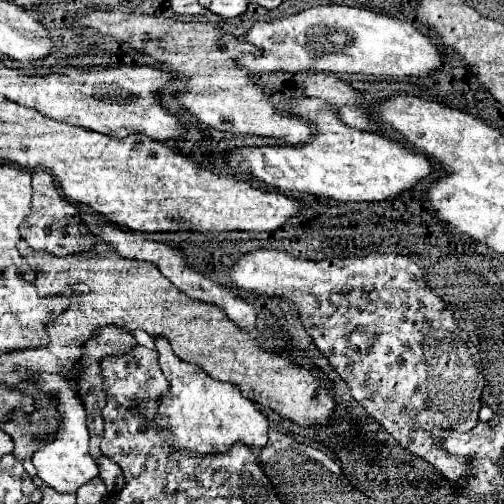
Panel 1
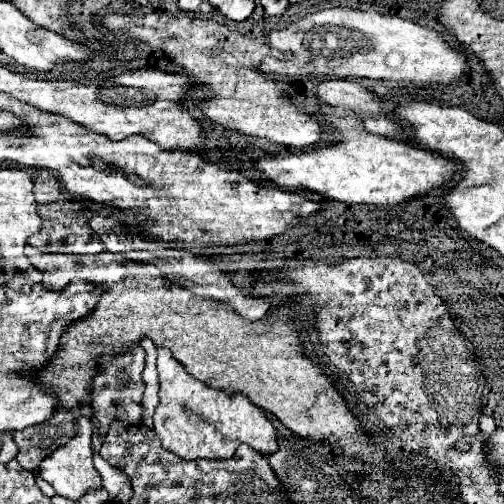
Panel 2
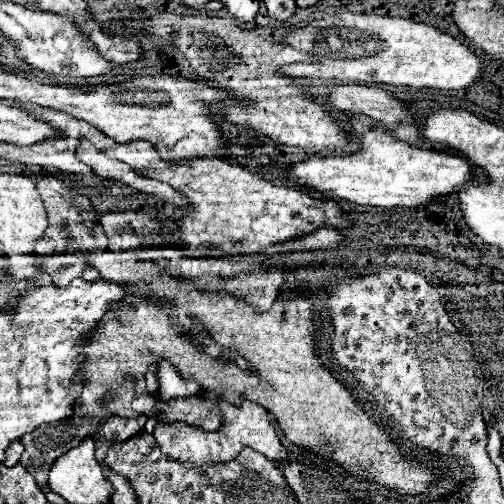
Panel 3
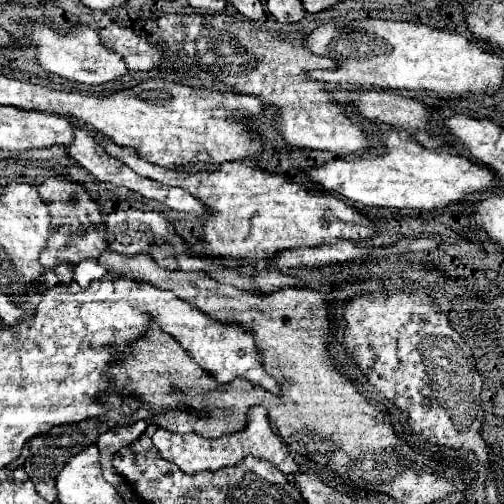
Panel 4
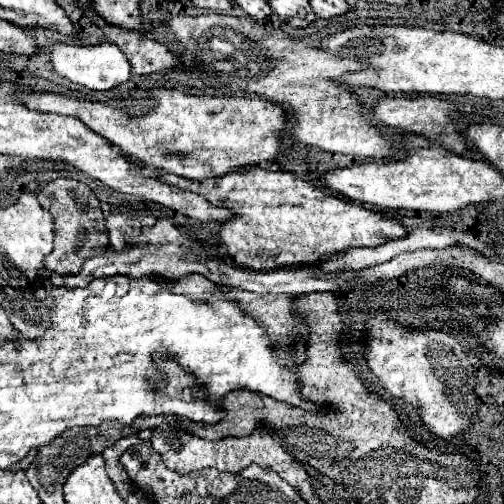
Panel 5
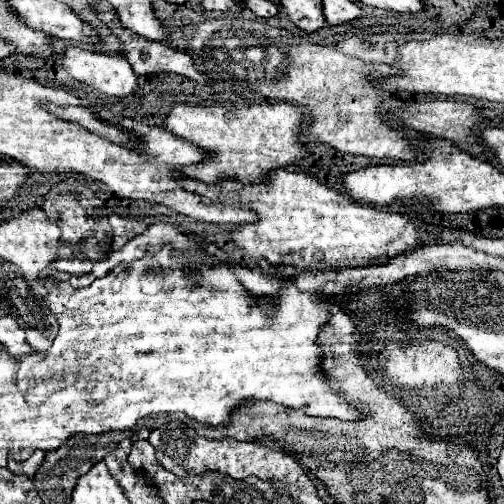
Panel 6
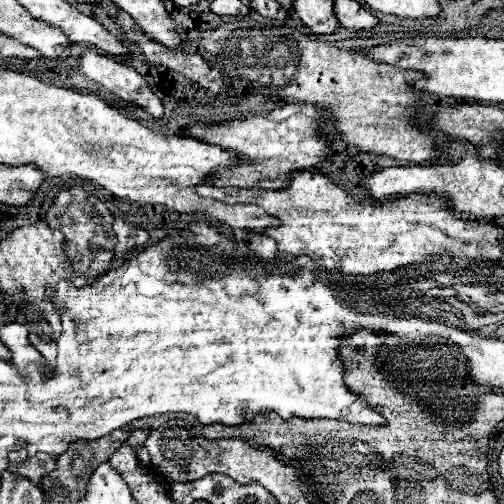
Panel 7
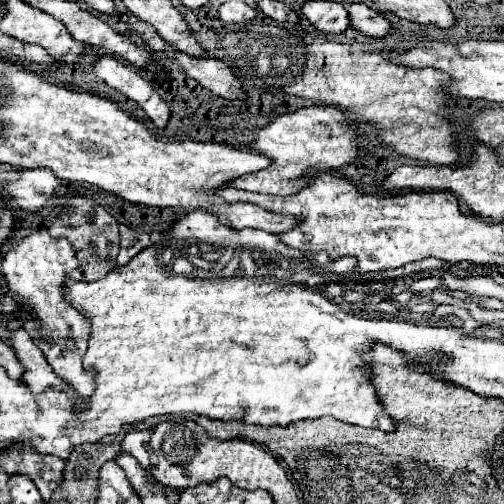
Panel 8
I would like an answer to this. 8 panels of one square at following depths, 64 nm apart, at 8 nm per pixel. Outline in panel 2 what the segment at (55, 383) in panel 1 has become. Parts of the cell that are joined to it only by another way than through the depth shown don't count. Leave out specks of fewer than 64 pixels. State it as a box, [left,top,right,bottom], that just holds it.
[40,418,102,502]

